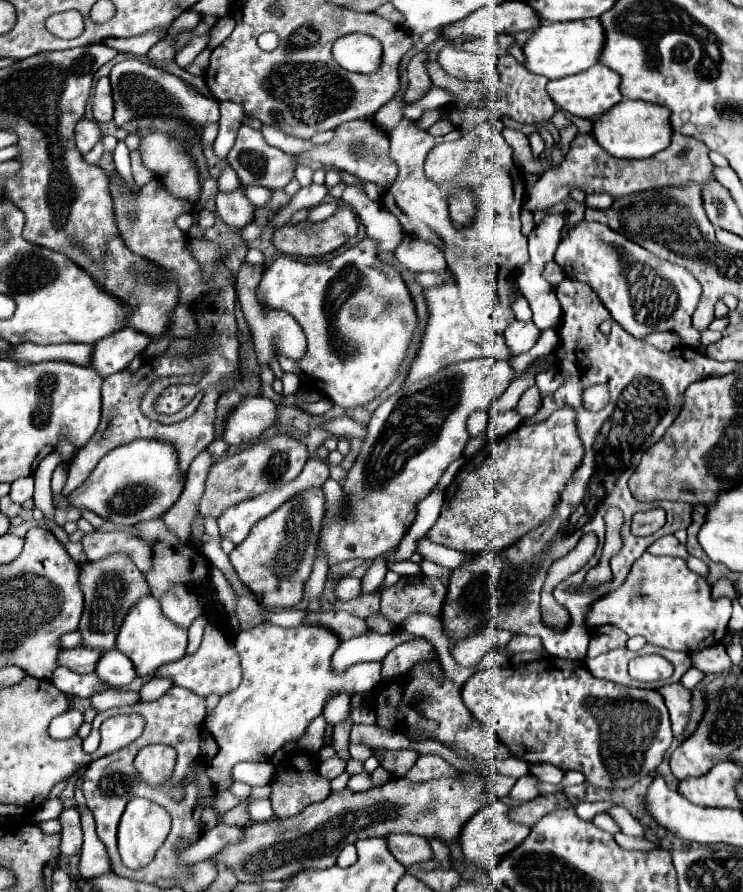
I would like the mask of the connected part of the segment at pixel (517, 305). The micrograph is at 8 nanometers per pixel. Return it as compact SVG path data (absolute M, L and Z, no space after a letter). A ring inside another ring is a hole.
M517 288L517 292L519 292L519 298L511 300L511 308L513 308L513 312L515 312L515 318L517 318L517 320L523 320L523 322L531 322L529 302L527 302L527 298L521 294L519 288Z

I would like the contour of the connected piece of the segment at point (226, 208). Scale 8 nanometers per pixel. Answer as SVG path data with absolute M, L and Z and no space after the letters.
M243 186L233 192L219 192L217 194L217 216L221 216L229 226L243 228L247 222L255 220L255 206L245 196Z

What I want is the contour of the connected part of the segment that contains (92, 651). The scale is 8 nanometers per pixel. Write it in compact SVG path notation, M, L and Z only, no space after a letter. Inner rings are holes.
M81 646L81 648L73 648L73 650L63 650L59 654L59 664L71 668L73 672L89 674L89 672L95 672L95 666L101 656L103 656L103 650Z

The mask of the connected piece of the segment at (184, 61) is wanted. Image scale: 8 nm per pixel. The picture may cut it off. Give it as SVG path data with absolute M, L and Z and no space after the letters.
M201 36L201 38L193 38L187 46L183 46L175 55L175 63L181 68L187 68L193 62L195 56L207 46L209 36Z

